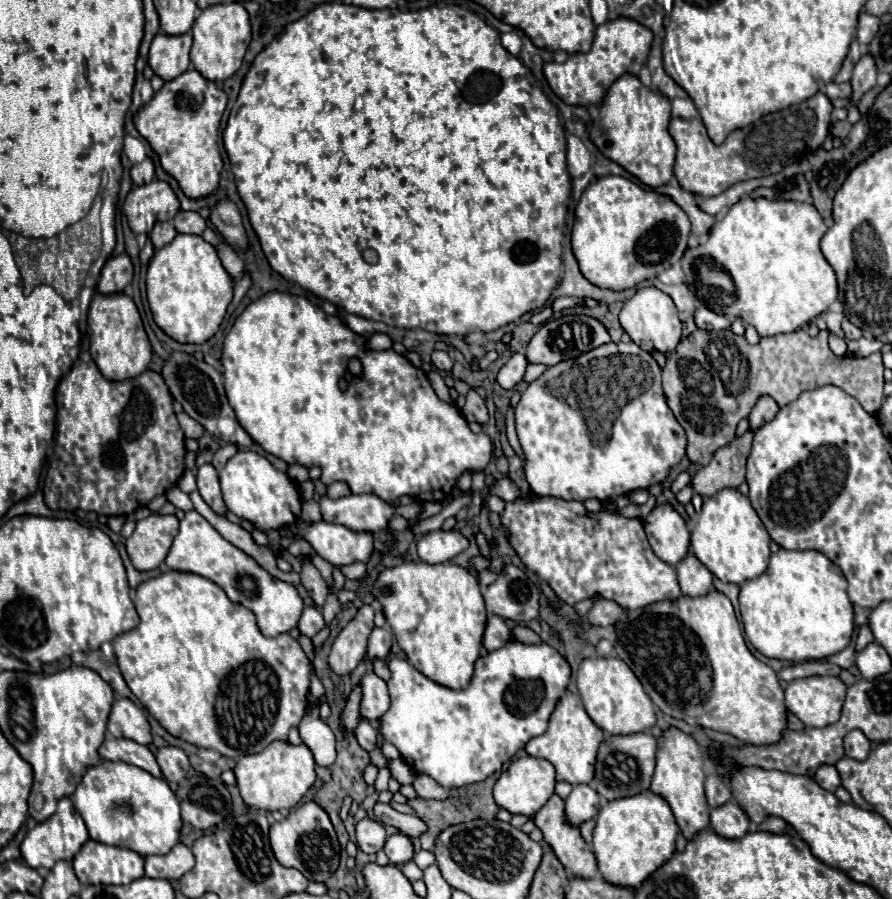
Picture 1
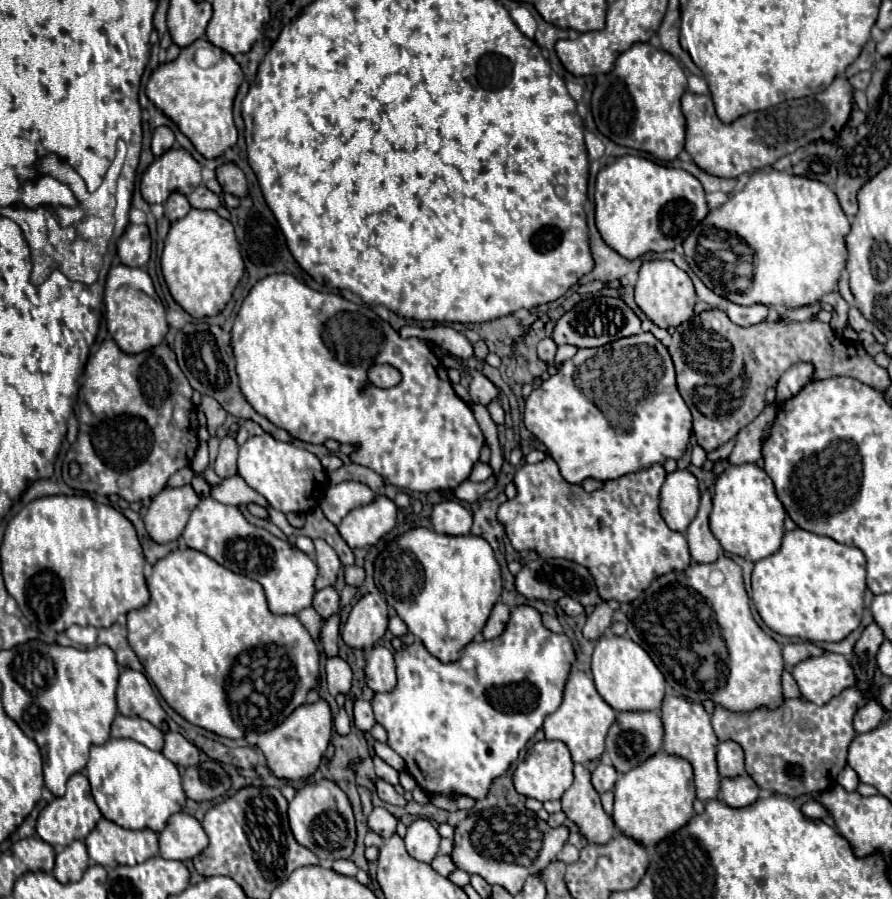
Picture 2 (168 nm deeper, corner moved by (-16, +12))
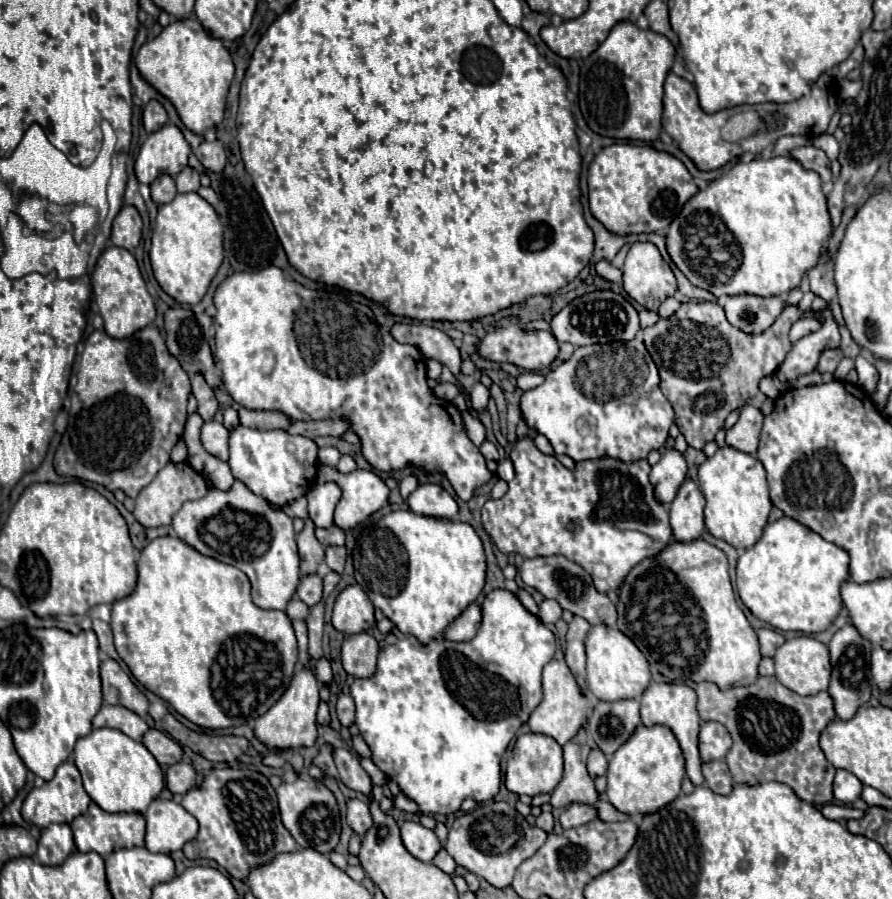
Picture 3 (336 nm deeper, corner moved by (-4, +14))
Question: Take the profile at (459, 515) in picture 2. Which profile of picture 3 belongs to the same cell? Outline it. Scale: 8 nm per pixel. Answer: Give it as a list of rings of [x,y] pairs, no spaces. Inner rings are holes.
[[[426,483],[420,485],[408,499],[408,505],[414,513],[436,517],[436,519],[456,519],[458,505],[456,501],[438,485]]]

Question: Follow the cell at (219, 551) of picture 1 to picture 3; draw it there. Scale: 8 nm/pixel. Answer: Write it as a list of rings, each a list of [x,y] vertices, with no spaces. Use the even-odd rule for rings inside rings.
[[[236,481],[230,491],[220,491],[212,487],[202,499],[186,501],[182,509],[174,515],[172,529],[186,545],[194,547],[202,555],[244,571],[252,583],[252,599],[260,609],[284,611],[288,601],[296,593],[296,587],[300,583],[300,557],[296,553],[296,535],[292,529],[292,519],[284,513],[272,511],[262,497],[254,495],[240,481]]]

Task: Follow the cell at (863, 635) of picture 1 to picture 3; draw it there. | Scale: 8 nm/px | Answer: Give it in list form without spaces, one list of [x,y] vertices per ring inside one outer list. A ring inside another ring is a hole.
[[[848,623],[842,627],[842,631],[836,631],[832,641],[828,643],[830,649],[830,661],[832,661],[832,679],[830,679],[830,687],[828,693],[834,699],[834,707],[836,707],[836,715],[842,721],[848,721],[856,715],[856,711],[868,703],[870,699],[870,691],[872,691],[872,677],[870,677],[870,641],[860,637],[858,629]]]

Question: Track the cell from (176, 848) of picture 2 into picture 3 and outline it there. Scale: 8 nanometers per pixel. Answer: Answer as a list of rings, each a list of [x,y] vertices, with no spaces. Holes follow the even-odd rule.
[[[154,799],[146,811],[146,849],[150,853],[172,853],[192,841],[198,833],[196,819],[178,803]]]

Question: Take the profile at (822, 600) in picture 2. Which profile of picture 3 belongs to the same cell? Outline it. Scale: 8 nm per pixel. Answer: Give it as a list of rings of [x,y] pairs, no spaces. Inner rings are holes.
[[[790,517],[768,523],[762,539],[746,549],[736,565],[736,587],[754,617],[780,631],[816,635],[826,631],[842,611],[840,585],[848,579],[850,555]]]

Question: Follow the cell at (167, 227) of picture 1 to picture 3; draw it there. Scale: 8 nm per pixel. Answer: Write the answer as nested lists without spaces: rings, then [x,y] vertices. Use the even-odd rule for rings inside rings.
[[[162,175],[162,177],[158,177],[152,185],[150,185],[150,189],[152,189],[152,199],[154,199],[154,203],[156,205],[166,205],[168,201],[172,201],[172,197],[176,197],[176,185],[174,185],[174,181],[172,181],[172,177],[170,175]]]

